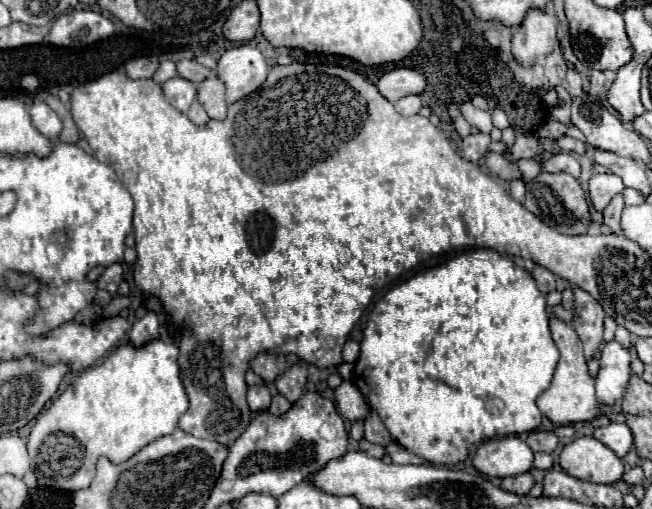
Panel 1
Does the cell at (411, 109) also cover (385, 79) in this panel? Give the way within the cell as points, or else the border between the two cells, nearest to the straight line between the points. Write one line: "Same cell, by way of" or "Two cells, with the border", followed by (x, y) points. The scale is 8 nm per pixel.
Two cells, with the border (394, 103), (404, 98), (404, 96), (411, 96), (414, 94), (420, 95)

